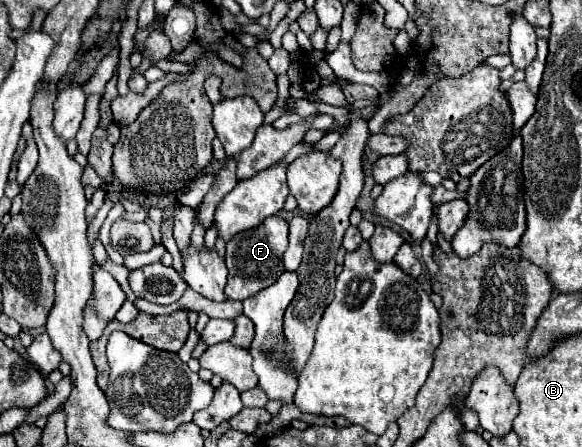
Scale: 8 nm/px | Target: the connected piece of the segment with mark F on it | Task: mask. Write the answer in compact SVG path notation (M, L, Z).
M273 215L267 217L259 227L249 229L245 233L237 233L231 241L227 241L225 263L229 269L229 279L225 285L225 297L229 301L245 301L247 297L273 285L281 277L281 273L285 271L283 253L287 249L287 233L287 221L279 215Z

